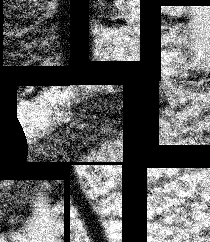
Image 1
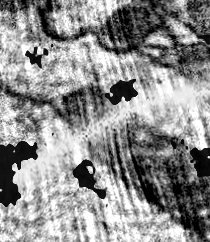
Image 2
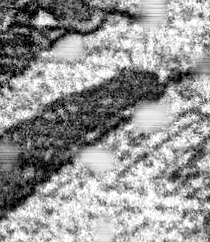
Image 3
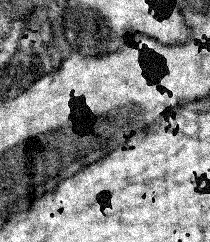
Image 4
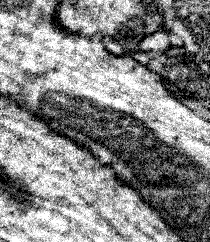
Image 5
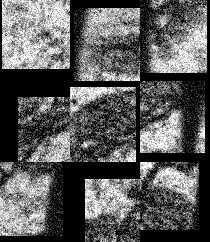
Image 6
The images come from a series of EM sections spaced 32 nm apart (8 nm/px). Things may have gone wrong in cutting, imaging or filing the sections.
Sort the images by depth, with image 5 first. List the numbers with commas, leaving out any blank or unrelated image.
5, 3, 2, 1, 4, 6

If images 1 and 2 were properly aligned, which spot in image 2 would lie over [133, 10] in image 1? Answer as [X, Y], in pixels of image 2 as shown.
[85, 56]

